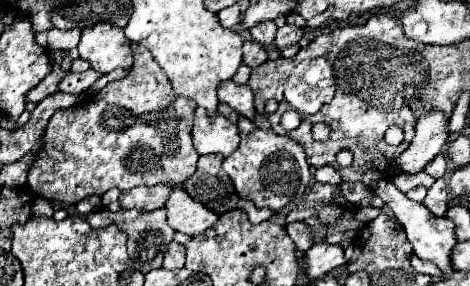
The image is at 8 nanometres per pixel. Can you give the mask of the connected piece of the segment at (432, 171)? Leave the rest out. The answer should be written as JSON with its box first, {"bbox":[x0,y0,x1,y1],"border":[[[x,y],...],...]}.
{"bbox":[423,154,447,179],"border":[[[443,154],[437,155],[431,163],[427,164],[423,170],[426,174],[435,179],[441,178],[447,169],[447,160]]]}

